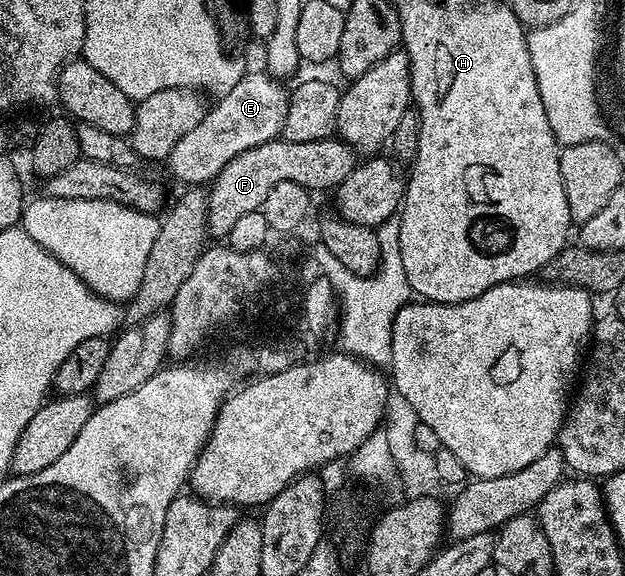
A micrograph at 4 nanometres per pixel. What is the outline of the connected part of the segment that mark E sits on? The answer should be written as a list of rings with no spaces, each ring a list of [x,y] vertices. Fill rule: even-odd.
[[[261,69],[251,72],[250,75],[249,72],[242,74],[235,89],[231,89],[231,93],[220,96],[214,102],[217,104],[214,107],[212,104],[206,110],[203,121],[199,121],[199,125],[195,125],[195,129],[191,129],[191,133],[185,134],[175,145],[175,149],[171,149],[167,160],[170,173],[181,182],[181,185],[208,185],[223,169],[223,165],[227,165],[227,161],[239,157],[239,153],[247,153],[247,149],[255,149],[255,145],[263,145],[267,141],[278,138],[285,129],[285,117],[291,98],[287,87],[285,91],[285,86],[282,80],[274,79],[272,75]]]

